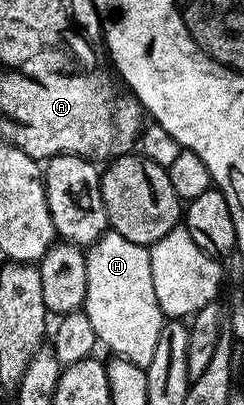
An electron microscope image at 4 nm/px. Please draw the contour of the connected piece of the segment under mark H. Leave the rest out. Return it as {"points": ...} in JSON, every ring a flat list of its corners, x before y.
{"points":[[108,230,96,243,87,247,85,265,88,292,82,310,88,314,99,343,112,350,113,355,146,369,152,362,160,330,166,321,156,300,149,249]]}

